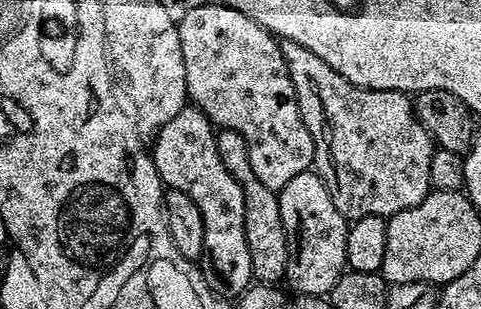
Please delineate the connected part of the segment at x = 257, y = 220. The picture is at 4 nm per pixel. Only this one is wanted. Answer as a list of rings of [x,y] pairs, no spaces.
[[[218,129],[217,147],[223,168],[227,168],[239,188],[243,188],[247,252],[251,252],[254,279],[261,284],[280,283],[287,272],[287,236],[283,232],[283,216],[279,216],[278,191],[267,188],[267,184],[262,184],[259,176],[255,176],[251,169],[251,152],[247,152],[247,140],[243,140],[239,132]]]

